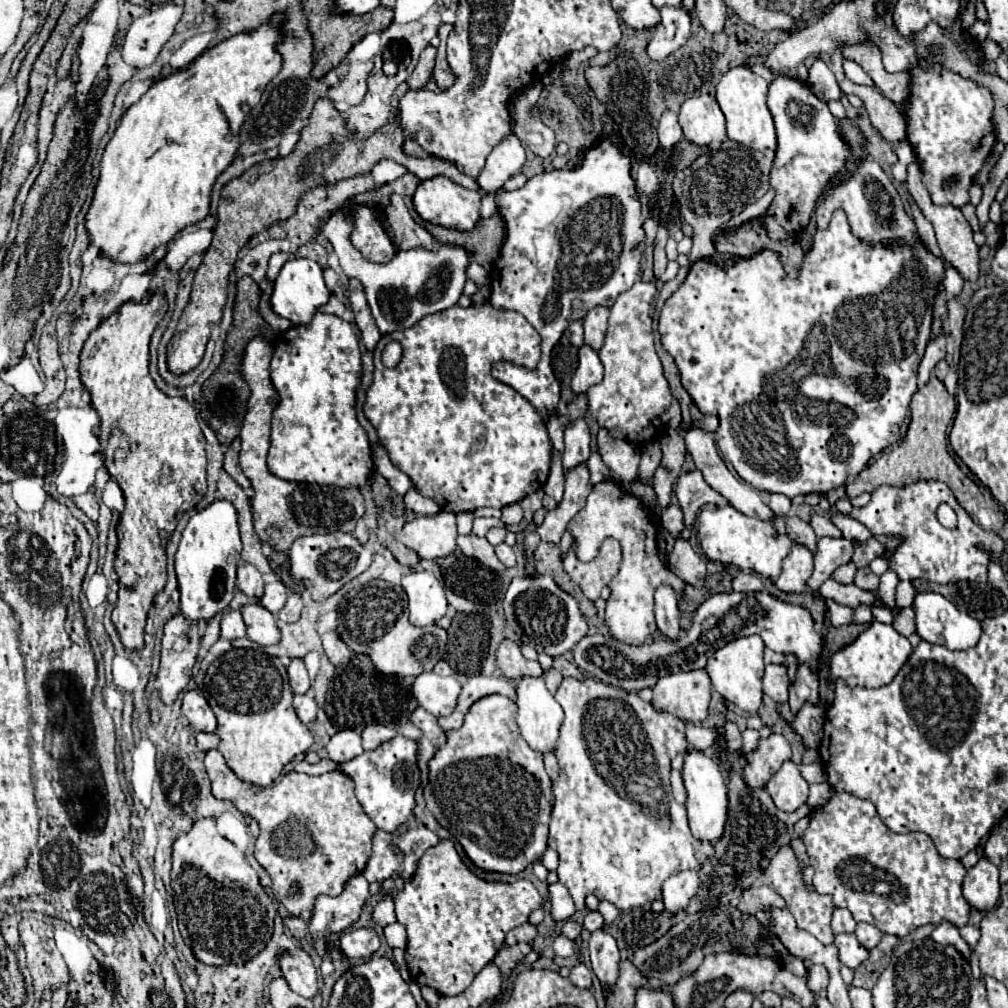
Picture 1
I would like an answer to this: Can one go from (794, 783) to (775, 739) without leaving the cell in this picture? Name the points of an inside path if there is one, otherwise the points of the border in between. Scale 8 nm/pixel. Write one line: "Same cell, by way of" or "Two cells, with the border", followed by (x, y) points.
Two cells, with the border (764, 786), (771, 778), (771, 775), (778, 771), (784, 762), (791, 760)

